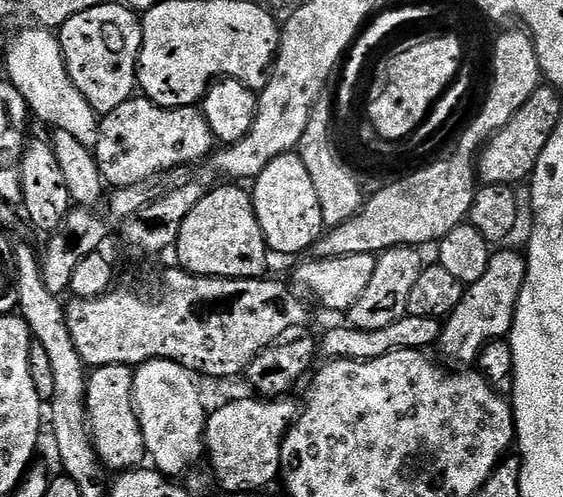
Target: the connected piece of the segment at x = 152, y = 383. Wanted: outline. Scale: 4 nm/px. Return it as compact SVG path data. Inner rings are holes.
M163 359L147 361L135 370L132 378L132 405L142 427L144 448L150 461L152 457L151 464L168 479L180 479L176 477L190 472L206 453L206 408L196 381L178 362Z

